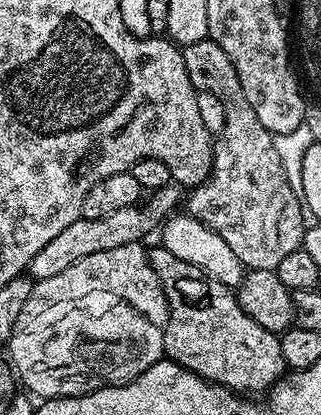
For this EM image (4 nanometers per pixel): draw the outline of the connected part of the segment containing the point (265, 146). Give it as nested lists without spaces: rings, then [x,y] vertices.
[[[207,37],[182,47],[182,52],[185,72],[189,72],[196,91],[217,96],[225,104],[225,128],[213,142],[211,176],[186,195],[186,213],[211,226],[247,270],[275,271],[283,257],[302,247],[305,229],[305,207],[300,195],[289,188],[281,156],[277,156],[275,135],[257,120],[257,112],[245,100],[237,68],[221,44]]]

